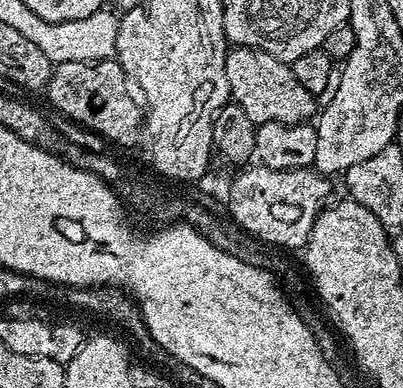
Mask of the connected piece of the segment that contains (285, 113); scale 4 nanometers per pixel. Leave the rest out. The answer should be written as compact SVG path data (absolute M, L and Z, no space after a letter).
M233 46L226 51L225 69L232 103L242 107L253 124L300 124L314 119L319 108L318 101L300 85L299 78L295 78L292 67L286 61L254 48Z

